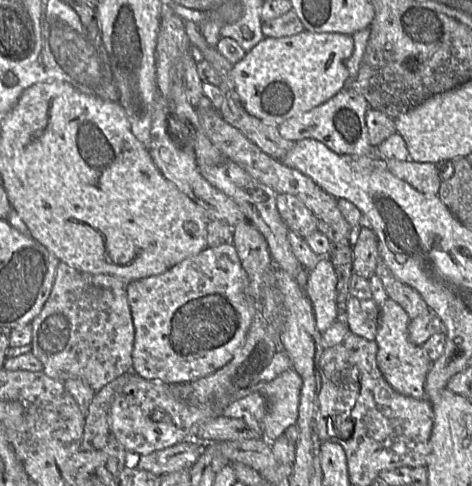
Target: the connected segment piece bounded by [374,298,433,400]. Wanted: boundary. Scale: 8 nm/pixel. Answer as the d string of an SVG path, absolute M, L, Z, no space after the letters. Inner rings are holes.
M388 298L380 307L379 325L374 339L378 345L376 361L386 381L397 392L421 400L426 399L425 382L433 362L420 346L409 340L409 322L407 312L397 302Z

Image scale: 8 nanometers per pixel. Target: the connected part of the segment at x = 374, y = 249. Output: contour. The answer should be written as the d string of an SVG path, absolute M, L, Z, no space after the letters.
M369 226L353 230L350 244L353 251L353 274L368 279L375 274L380 259L374 231Z

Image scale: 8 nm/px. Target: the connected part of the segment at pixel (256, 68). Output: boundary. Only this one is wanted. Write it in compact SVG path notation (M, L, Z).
M303 30L292 36L265 37L233 65L236 91L248 113L280 125L323 104L346 87L346 62L353 50L353 35L338 32Z

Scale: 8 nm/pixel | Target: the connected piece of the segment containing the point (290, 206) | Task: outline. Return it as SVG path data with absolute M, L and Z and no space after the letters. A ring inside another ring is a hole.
M277 194L277 210L292 232L305 239L317 230L314 214L295 196Z

